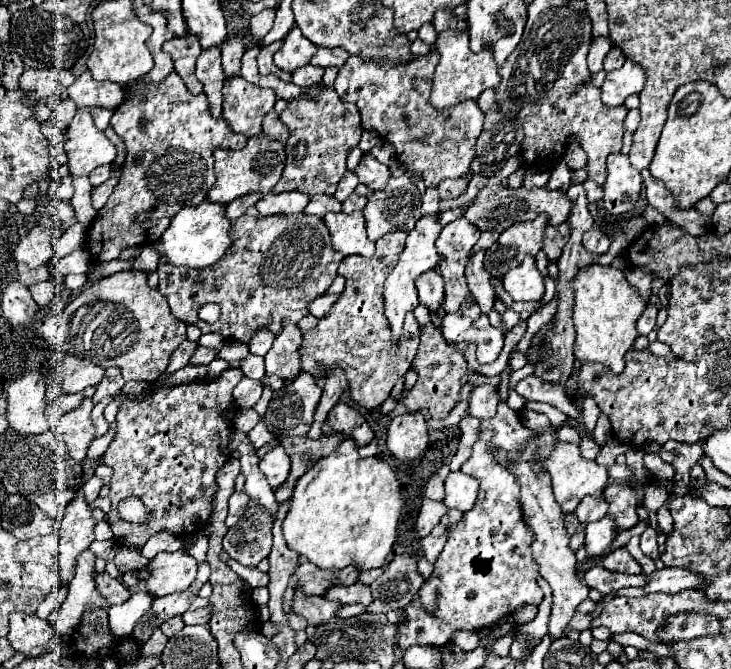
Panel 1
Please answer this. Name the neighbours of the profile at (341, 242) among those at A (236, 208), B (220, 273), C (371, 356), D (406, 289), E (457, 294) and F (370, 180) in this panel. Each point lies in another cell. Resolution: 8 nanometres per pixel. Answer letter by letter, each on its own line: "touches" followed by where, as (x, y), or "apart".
A: apart
B: touches (330, 239)
C: touches (362, 255)
D: apart
E: apart
F: apart

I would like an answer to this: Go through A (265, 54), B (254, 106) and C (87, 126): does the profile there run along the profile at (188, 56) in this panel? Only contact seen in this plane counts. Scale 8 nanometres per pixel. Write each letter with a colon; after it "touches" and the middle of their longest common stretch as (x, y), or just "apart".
A: apart
B: apart
C: apart

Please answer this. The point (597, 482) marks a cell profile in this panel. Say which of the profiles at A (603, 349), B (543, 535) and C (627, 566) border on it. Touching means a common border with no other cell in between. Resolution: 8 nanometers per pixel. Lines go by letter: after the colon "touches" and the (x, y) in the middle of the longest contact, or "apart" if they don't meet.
A: apart
B: touches (552, 491)
C: apart

